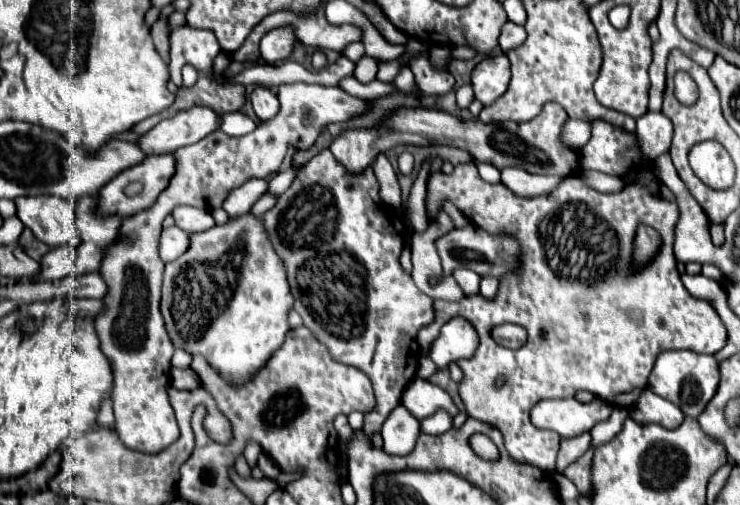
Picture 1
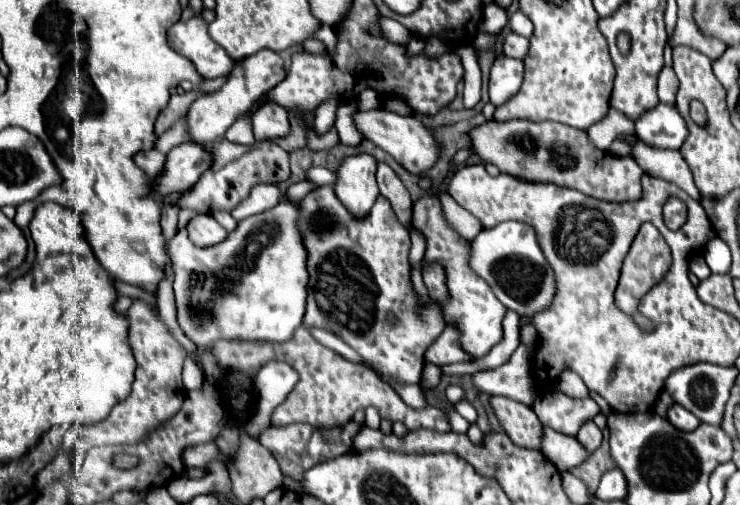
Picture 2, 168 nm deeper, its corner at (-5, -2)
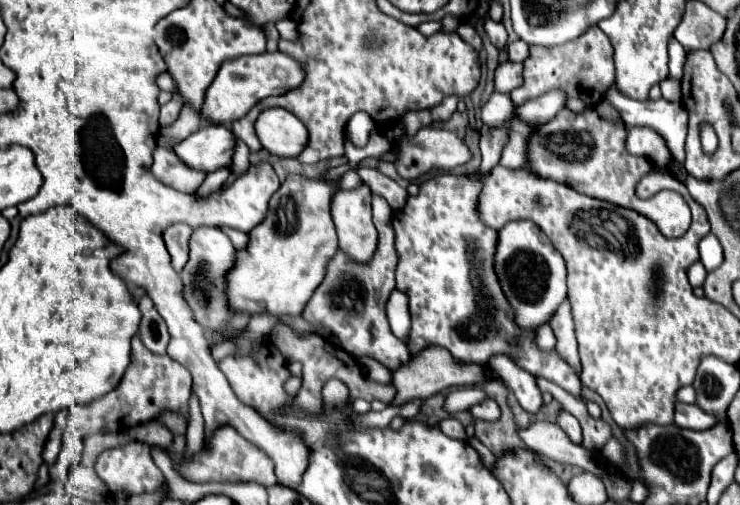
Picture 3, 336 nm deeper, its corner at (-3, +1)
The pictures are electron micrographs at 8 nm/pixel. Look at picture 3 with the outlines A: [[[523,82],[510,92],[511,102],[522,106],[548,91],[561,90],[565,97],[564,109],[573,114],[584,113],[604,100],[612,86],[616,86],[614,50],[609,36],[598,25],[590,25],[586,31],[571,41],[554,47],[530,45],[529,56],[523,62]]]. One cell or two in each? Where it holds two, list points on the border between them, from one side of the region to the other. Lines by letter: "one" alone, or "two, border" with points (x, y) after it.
A: one

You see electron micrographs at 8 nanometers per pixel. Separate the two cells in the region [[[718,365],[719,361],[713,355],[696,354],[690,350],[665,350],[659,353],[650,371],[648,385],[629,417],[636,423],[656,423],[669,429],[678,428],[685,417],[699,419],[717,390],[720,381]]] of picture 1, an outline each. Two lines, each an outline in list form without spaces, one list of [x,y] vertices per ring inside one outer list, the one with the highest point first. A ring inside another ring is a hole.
[[[665,350],[659,353],[650,371],[647,388],[673,402],[684,417],[699,419],[699,415],[714,397],[720,381],[719,361],[713,355],[696,354],[690,350]]]
[[[647,387],[640,394],[636,408],[629,413],[629,417],[636,423],[656,423],[669,429],[678,428],[685,419],[682,410],[676,404]]]

